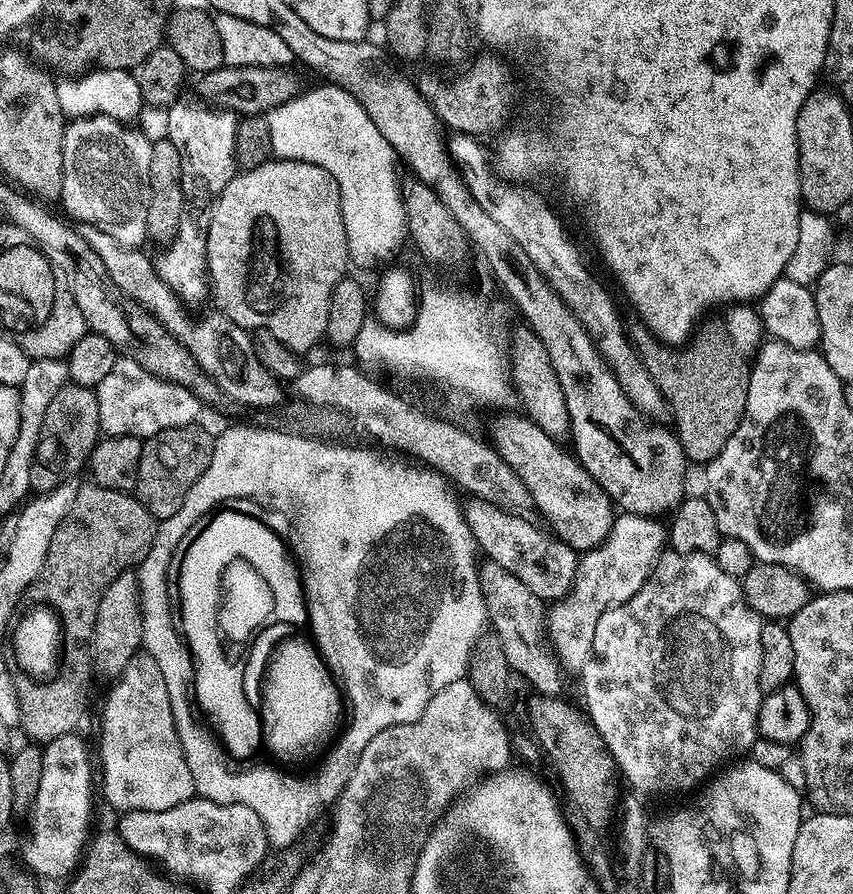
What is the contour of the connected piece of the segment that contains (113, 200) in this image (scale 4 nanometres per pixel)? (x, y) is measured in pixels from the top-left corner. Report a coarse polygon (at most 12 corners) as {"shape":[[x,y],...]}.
{"shape":[[64,125],[59,203],[122,248],[148,240],[153,141]]}

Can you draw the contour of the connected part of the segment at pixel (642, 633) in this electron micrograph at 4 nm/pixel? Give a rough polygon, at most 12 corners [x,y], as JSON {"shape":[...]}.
{"shape":[[665,550],[598,618],[587,719],[644,796],[758,737],[762,618]]}

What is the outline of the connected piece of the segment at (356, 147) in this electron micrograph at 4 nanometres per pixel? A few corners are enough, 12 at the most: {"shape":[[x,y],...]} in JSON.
{"shape":[[329,82],[267,113],[272,154],[338,182],[349,261],[406,240],[398,157]]}

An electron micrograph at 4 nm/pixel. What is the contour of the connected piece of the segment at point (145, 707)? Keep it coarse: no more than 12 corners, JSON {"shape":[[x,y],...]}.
{"shape":[[141,650],[100,712],[120,814],[196,796],[166,678]]}

